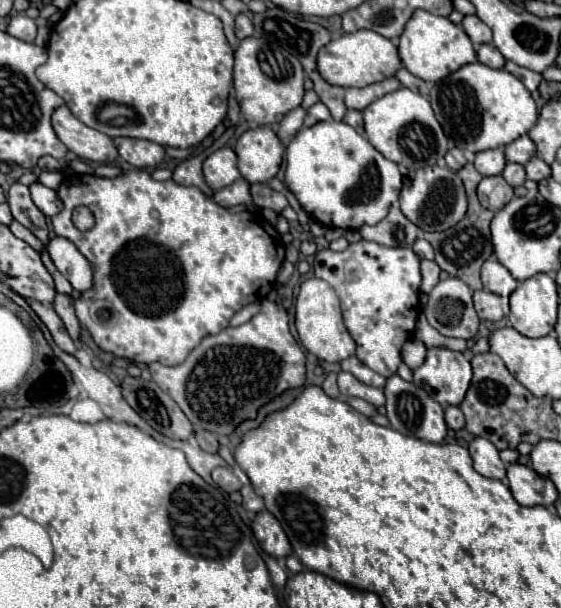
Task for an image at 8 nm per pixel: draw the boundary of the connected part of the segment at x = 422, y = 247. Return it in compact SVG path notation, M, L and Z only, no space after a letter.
M418 238L418 240L414 242L414 252L416 252L420 258L434 260L434 250L432 250L432 246L430 246L424 238Z

